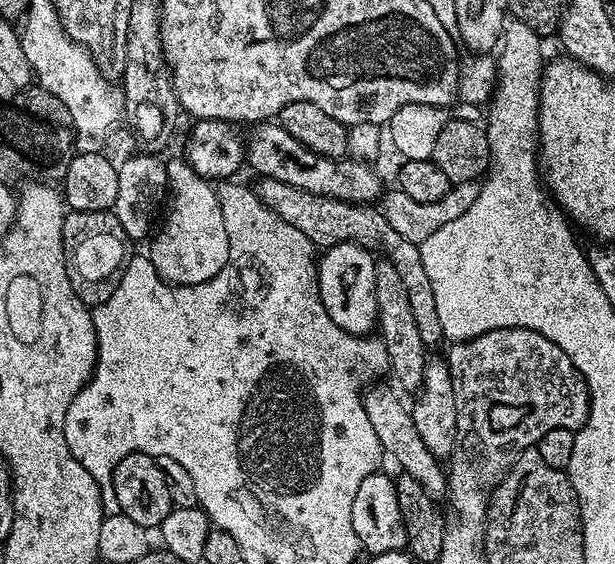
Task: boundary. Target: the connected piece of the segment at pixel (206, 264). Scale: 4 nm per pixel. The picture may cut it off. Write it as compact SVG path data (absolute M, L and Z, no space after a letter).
M178 159L166 161L171 197L169 207L150 241L149 259L157 274L172 286L208 284L229 258L229 234L225 234L225 218L221 218L216 185L197 175L187 165L186 159Z

